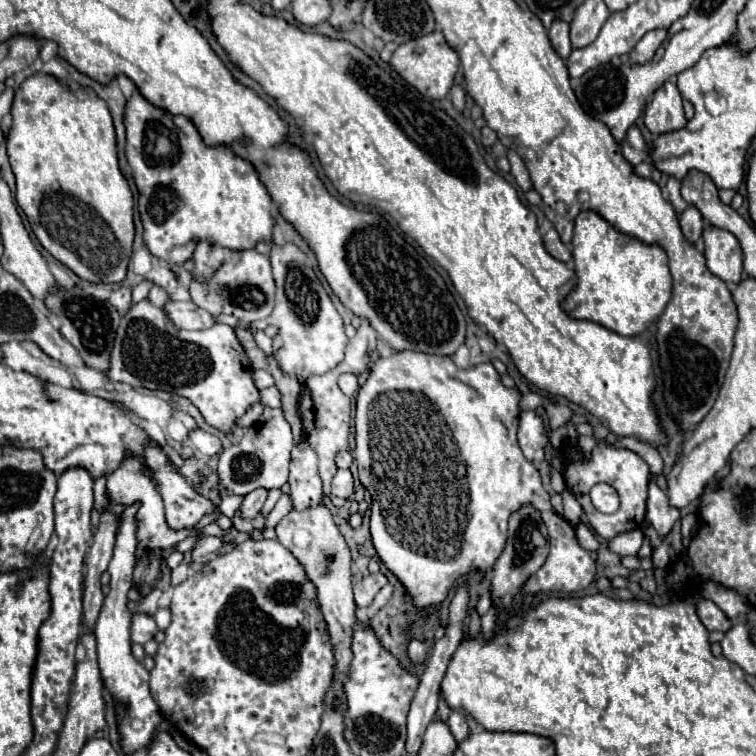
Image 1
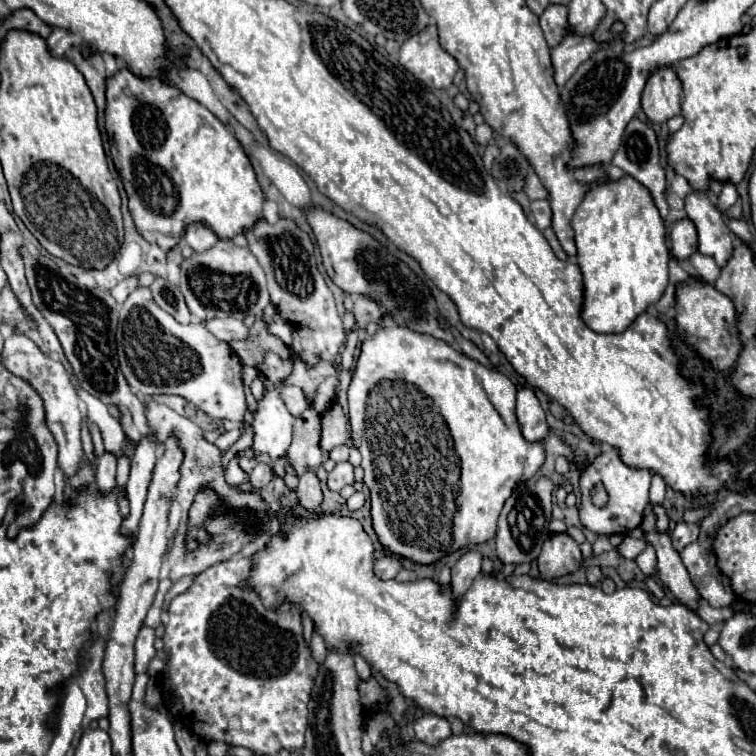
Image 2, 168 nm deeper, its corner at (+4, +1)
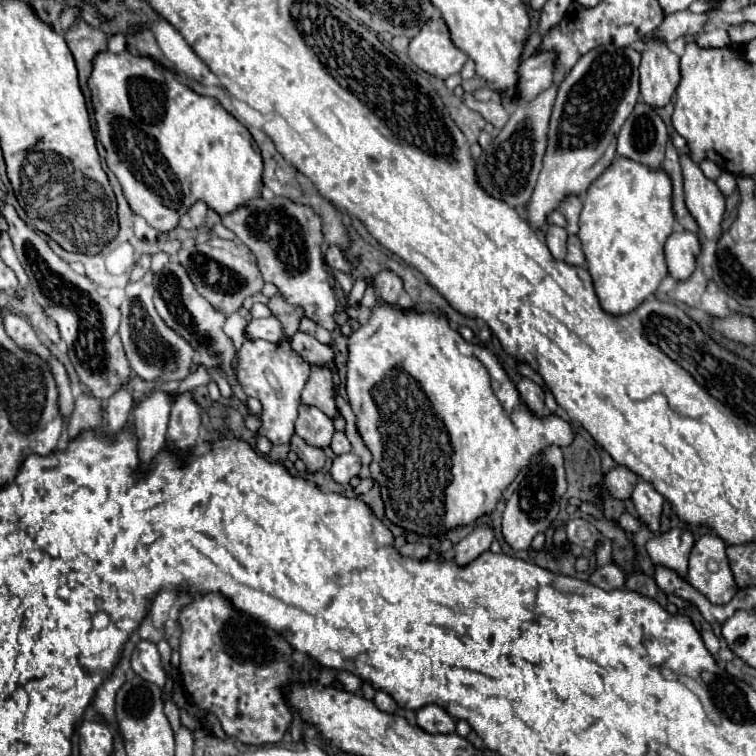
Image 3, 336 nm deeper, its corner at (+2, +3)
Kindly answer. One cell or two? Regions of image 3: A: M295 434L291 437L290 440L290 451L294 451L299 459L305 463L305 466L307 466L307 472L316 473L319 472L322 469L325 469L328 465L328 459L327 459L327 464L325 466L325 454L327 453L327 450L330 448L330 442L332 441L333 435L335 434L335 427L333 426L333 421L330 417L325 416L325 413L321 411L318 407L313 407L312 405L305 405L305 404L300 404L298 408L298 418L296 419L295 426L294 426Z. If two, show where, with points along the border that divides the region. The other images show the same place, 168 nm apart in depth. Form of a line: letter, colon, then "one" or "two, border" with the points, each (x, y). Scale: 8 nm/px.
A: two, border (295, 434), (298, 434), (310, 444), (319, 445), (326, 451)

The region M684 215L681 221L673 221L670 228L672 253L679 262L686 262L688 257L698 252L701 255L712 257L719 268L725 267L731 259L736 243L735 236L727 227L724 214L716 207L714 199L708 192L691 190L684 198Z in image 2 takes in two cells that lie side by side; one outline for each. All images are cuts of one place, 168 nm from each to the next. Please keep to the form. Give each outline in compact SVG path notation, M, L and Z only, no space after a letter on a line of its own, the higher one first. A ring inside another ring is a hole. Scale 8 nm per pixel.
M691 190L684 200L683 213L697 229L697 252L712 257L719 268L725 267L731 259L736 239L727 227L724 214L708 192Z
M686 215L681 221L673 221L670 228L672 253L679 262L686 262L688 257L697 252L698 234L695 224Z

